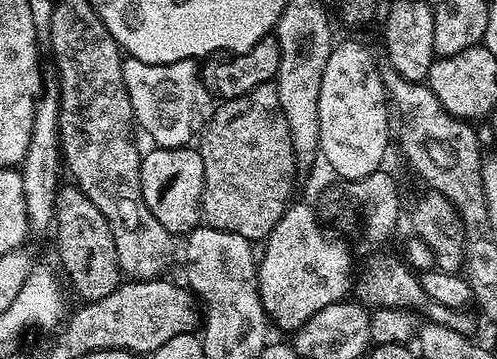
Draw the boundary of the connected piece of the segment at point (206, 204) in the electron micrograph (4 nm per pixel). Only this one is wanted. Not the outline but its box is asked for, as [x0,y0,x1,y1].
[199,82,297,242]

